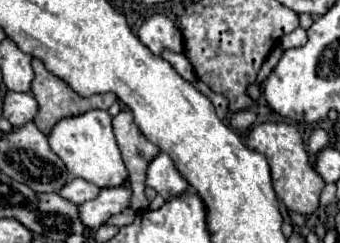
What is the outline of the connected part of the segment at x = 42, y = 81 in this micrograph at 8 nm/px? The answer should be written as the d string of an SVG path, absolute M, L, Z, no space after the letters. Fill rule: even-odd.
M32 59L32 67L36 73L32 93L40 105L34 123L44 135L50 135L50 131L62 117L76 117L90 109L108 109L116 101L114 93L92 97L76 95L64 81L54 77L40 59Z

